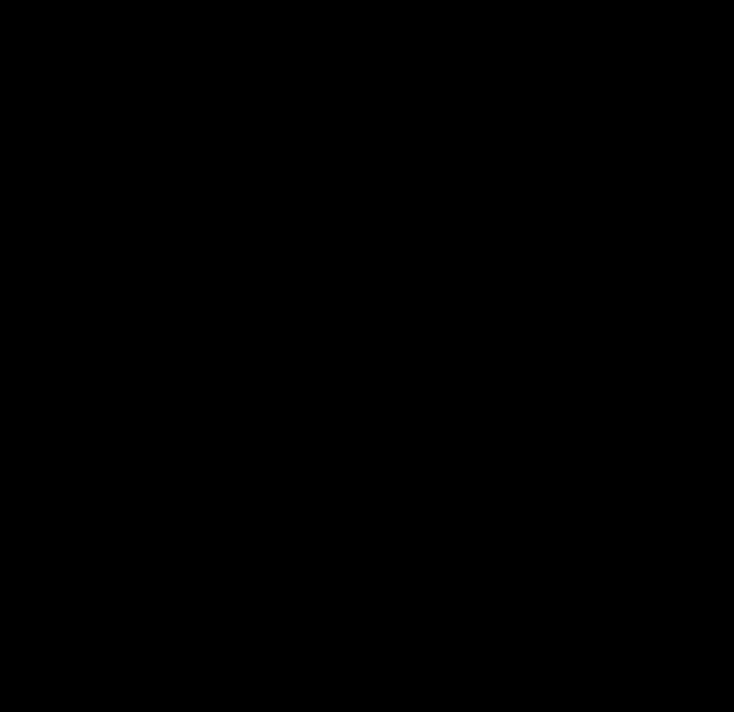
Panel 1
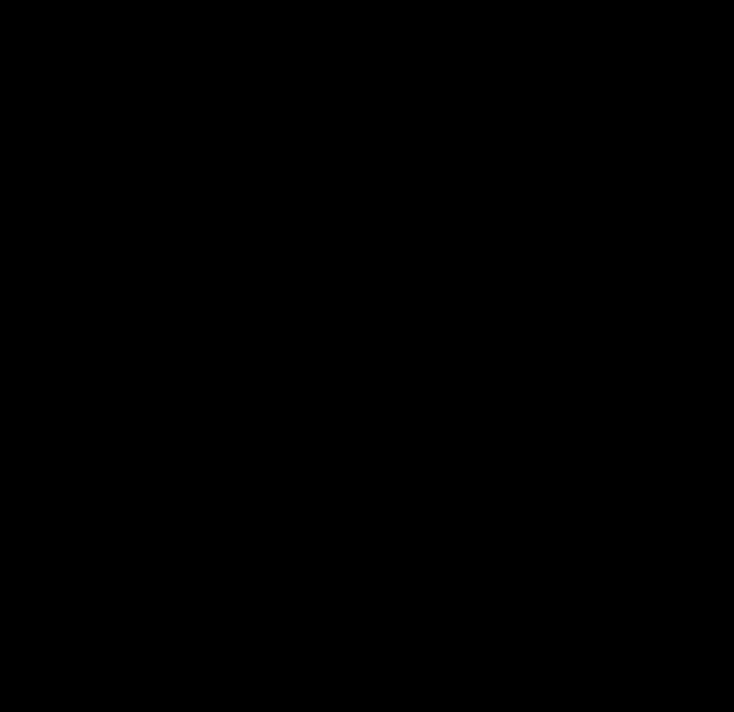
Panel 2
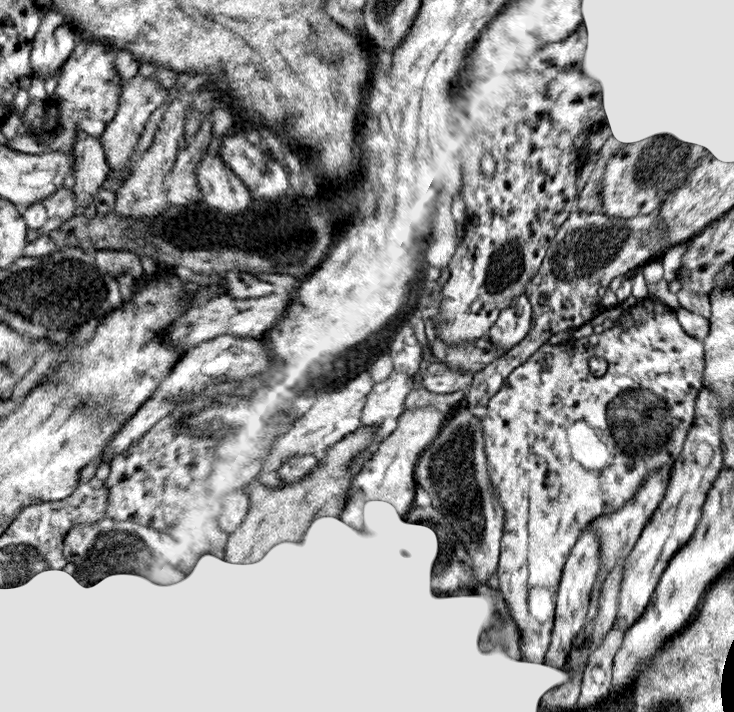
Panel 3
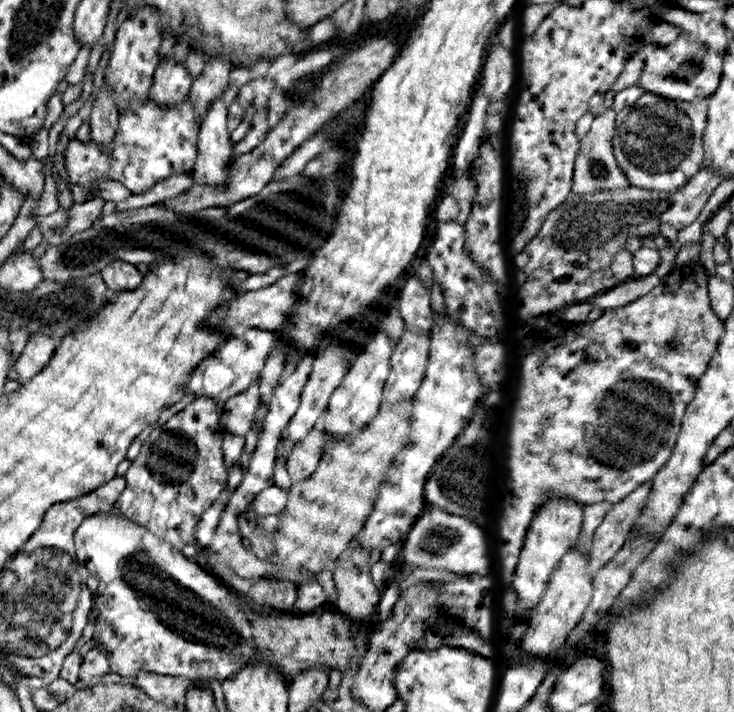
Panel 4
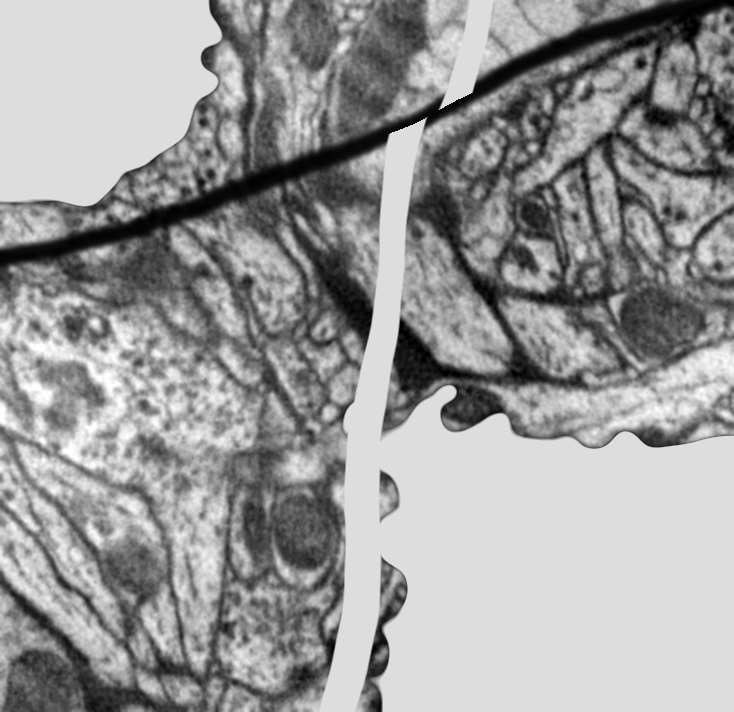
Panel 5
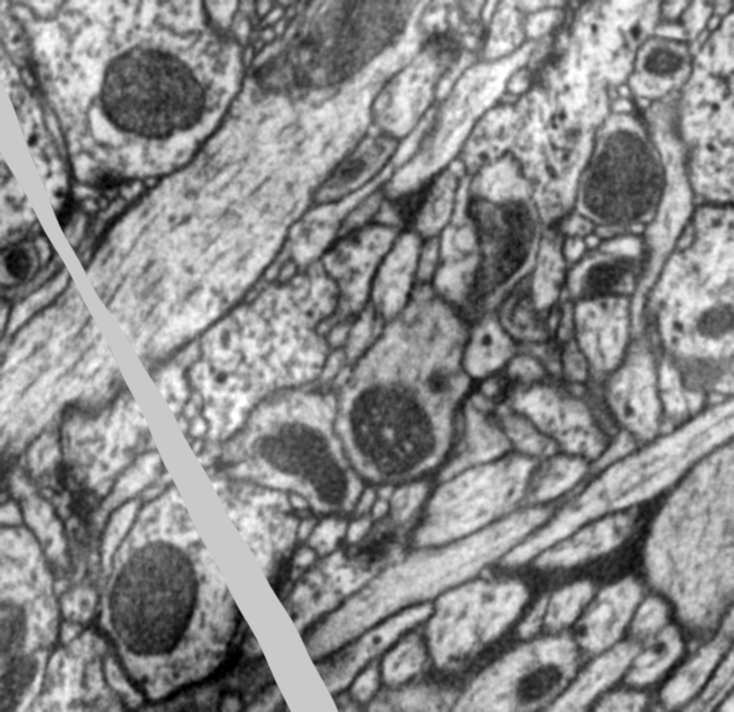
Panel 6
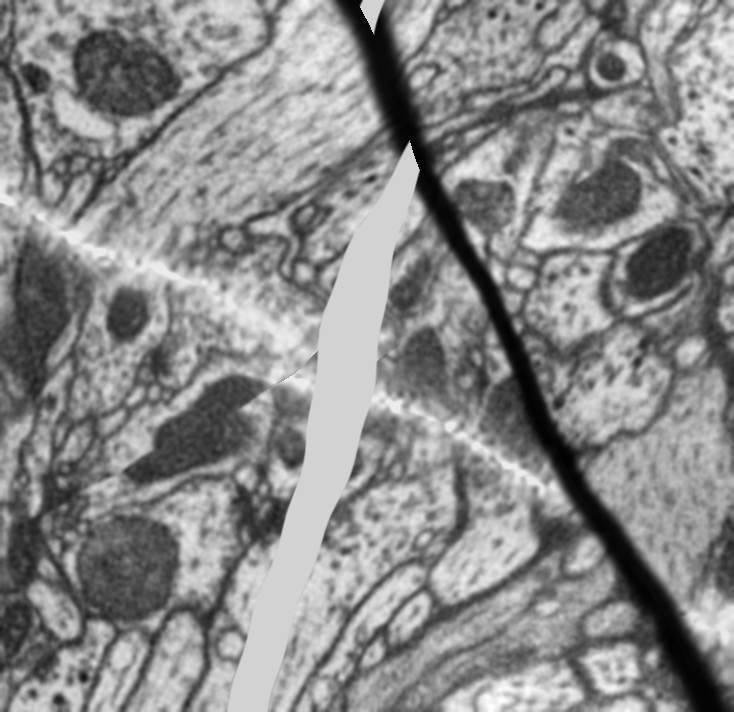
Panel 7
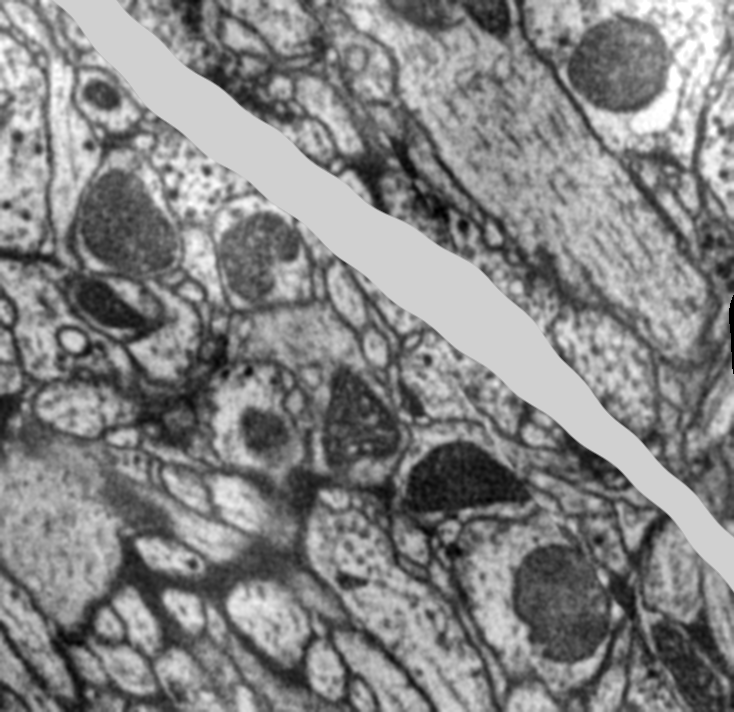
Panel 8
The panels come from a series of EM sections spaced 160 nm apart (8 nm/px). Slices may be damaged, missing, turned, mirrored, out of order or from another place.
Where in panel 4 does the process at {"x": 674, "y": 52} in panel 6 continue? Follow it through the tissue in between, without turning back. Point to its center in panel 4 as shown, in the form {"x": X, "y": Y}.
{"x": 686, "y": 69}

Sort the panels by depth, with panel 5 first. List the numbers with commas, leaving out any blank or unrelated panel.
5, 3, 4, 6, 8, 7

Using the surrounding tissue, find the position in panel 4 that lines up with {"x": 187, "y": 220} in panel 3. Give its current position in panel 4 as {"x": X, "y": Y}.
{"x": 195, "y": 228}

